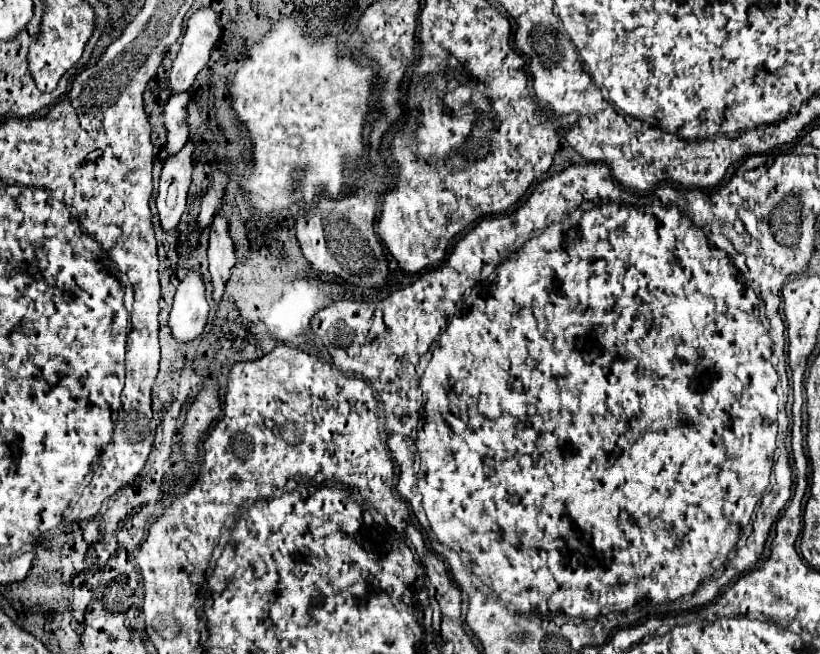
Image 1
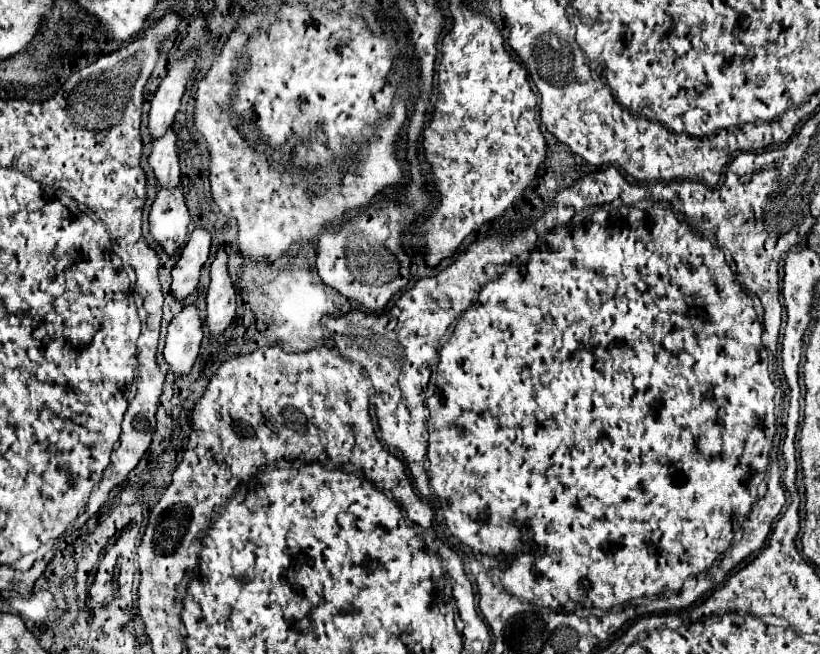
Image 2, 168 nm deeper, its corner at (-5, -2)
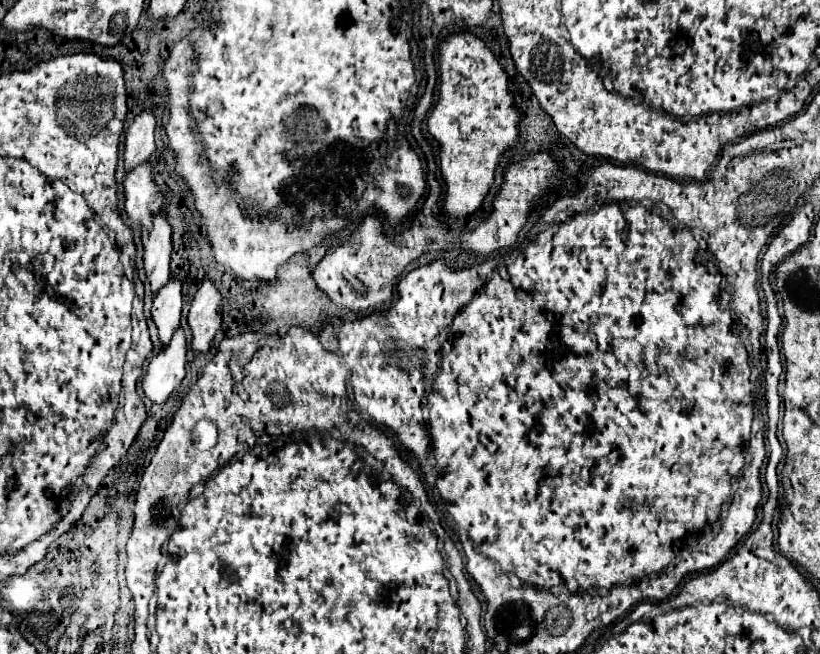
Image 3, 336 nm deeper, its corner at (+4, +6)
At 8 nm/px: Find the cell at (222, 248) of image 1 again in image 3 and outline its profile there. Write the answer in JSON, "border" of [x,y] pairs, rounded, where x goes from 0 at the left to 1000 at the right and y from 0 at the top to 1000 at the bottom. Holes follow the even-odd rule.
{"border":[[[249,427],[229,479],[229,497],[234,506],[232,534],[237,540],[256,537],[256,524],[271,494],[268,472],[271,472],[271,451],[266,448],[266,442],[259,436],[256,427]]]}

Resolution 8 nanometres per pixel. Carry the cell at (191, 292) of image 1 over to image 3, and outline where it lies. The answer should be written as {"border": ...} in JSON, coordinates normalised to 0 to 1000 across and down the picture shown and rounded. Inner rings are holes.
{"border":[[[217,503],[212,509],[212,518],[207,521],[207,531],[185,546],[180,570],[173,576],[176,604],[190,619],[202,616],[202,610],[220,592],[227,573],[224,561],[227,561],[227,518],[224,506]]]}

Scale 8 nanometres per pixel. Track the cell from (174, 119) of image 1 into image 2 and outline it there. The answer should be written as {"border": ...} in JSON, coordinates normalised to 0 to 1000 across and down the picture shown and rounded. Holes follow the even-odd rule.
{"border":[[[211,194],[204,197],[199,213],[187,219],[187,231],[182,237],[182,252],[187,255],[194,283],[213,286],[221,274],[218,258],[218,228],[216,228],[216,200]]]}

